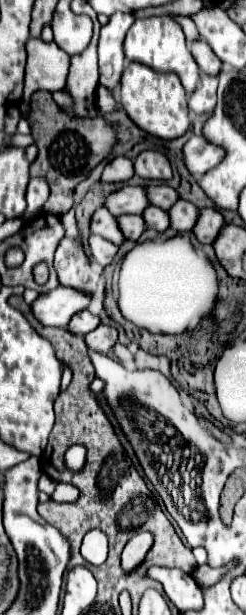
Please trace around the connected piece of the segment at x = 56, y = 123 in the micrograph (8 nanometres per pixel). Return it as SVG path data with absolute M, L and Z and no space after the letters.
M35 91L31 101L31 117L29 123L33 127L35 145L39 147L39 157L31 165L31 177L41 177L49 183L51 195L43 205L43 211L63 215L73 207L75 187L89 177L89 173L105 161L117 143L115 127L103 117L75 117L61 111L61 107L53 101L51 91Z

